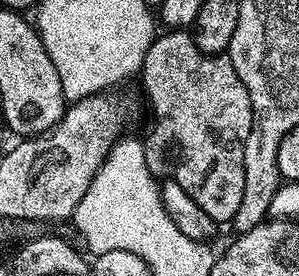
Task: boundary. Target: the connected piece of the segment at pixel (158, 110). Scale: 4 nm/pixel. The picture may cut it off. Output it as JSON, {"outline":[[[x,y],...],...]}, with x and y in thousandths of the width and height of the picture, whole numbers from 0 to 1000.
{"outline":[[[552,109],[542,120],[505,152],[465,264],[485,348],[512,388],[512,467],[478,493],[498,627],[518,645],[599,659],[729,815],[763,815],[799,761],[799,732],[813,732],[813,543],[846,453],[846,388],[826,312],[813,312],[799,268],[786,268],[786,239],[763,199],[682,192],[629,112]]]}

